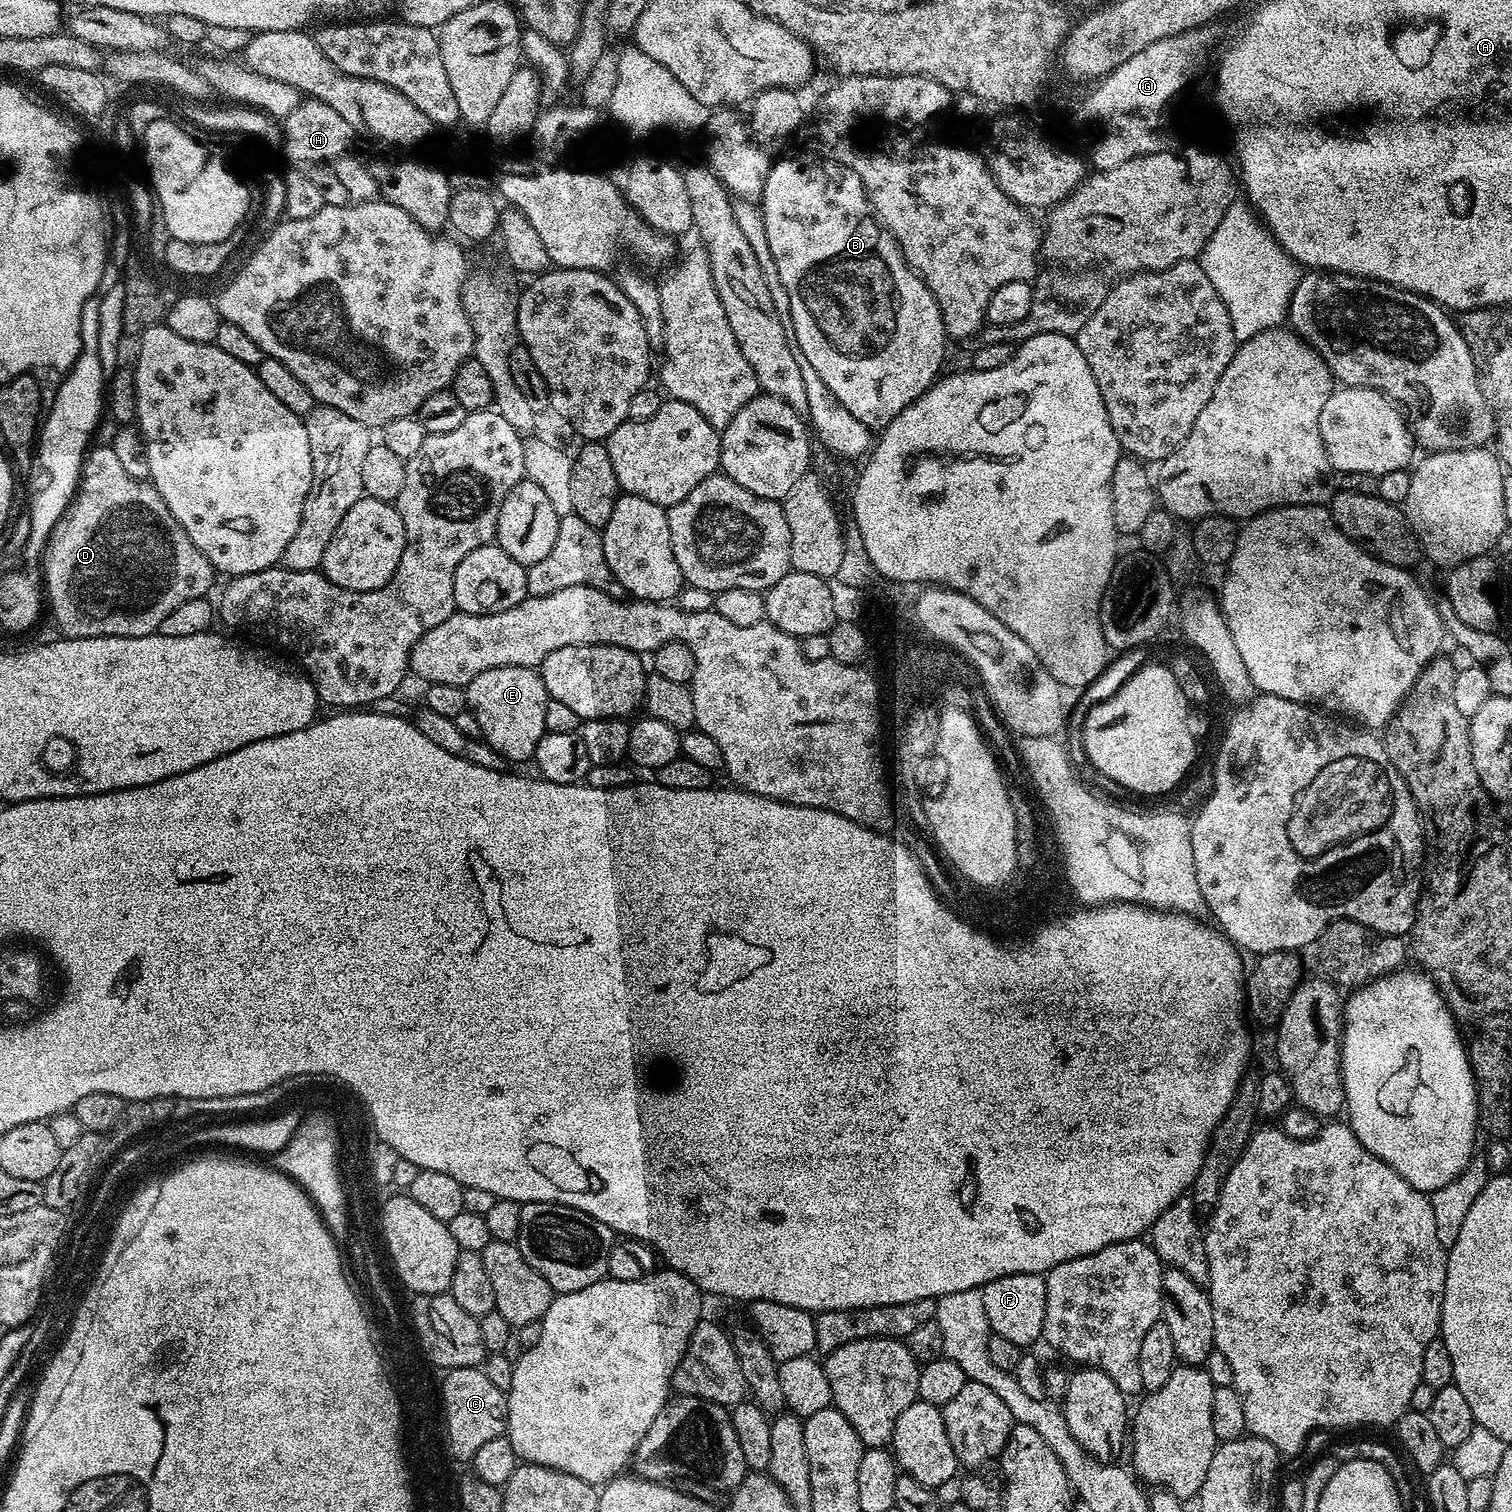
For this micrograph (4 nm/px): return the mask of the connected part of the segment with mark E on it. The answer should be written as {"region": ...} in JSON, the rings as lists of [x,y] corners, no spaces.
{"region":[[[495,668],[478,674],[466,686],[468,711],[478,718],[480,735],[502,758],[531,761],[538,742],[544,736],[548,691],[539,671],[534,668]]]}

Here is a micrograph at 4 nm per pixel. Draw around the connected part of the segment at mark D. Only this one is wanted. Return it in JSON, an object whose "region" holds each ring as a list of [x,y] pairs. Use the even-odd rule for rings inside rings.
{"region":[[[110,446],[104,448],[93,447],[85,455],[84,467],[80,469],[80,482],[76,486],[76,495],[68,504],[62,518],[54,526],[50,534],[48,544],[44,548],[42,557],[42,584],[46,589],[46,604],[52,607],[52,616],[60,623],[60,628],[68,638],[102,638],[103,636],[117,636],[118,638],[134,638],[135,636],[151,636],[162,626],[162,618],[170,614],[176,607],[182,606],[182,602],[198,600],[209,595],[212,588],[212,576],[214,569],[212,563],[204,557],[202,550],[190,542],[186,530],[170,514],[166,502],[158,494],[156,487],[151,482],[135,480],[126,474],[125,468],[118,463],[118,457]]]}

